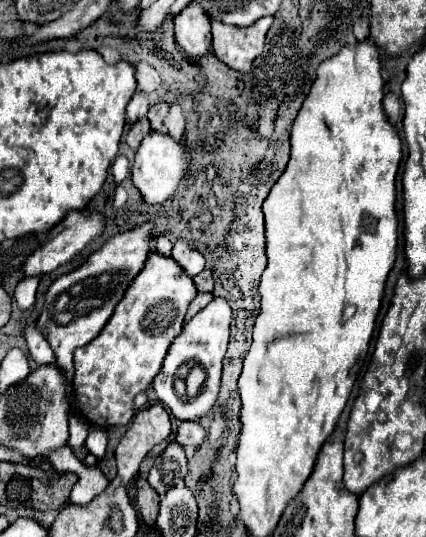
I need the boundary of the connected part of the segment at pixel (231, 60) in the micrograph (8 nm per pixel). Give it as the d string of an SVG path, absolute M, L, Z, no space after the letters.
M264 16L248 28L222 24L212 20L212 50L214 54L234 70L248 72L256 56L264 50L266 32L272 26L274 16Z

